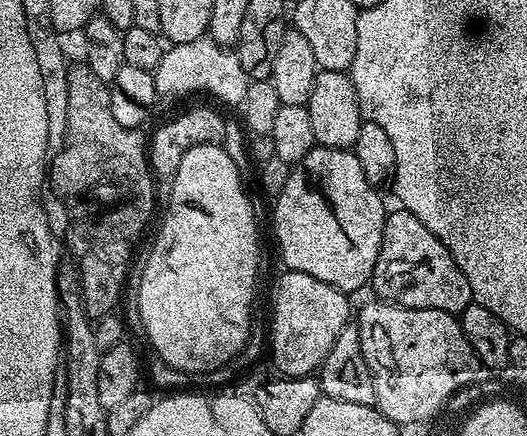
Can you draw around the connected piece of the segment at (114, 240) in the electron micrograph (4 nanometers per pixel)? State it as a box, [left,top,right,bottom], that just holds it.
[47,64,155,268]

